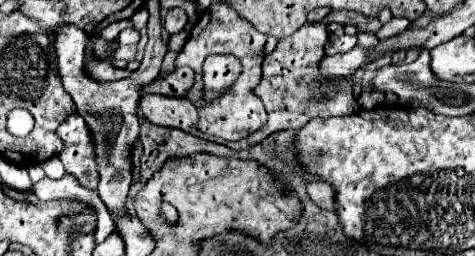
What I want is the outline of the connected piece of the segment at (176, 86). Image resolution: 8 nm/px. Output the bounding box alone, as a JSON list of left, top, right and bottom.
[158,67,194,97]

